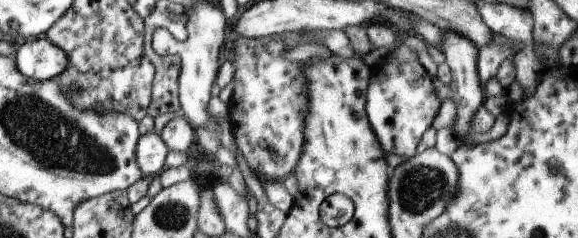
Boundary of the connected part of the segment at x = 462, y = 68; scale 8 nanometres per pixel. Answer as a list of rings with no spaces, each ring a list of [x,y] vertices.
[[[443,29],[442,35],[443,42],[441,43],[441,49],[445,54],[447,65],[449,65],[451,70],[451,99],[457,105],[457,121],[455,121],[453,131],[457,134],[459,142],[465,143],[465,137],[472,132],[471,119],[477,113],[477,109],[481,105],[484,105],[484,101],[487,98],[477,71],[477,58],[479,53],[477,47],[467,37],[463,37],[463,35],[455,33],[455,31],[449,31],[449,29],[445,31]]]

